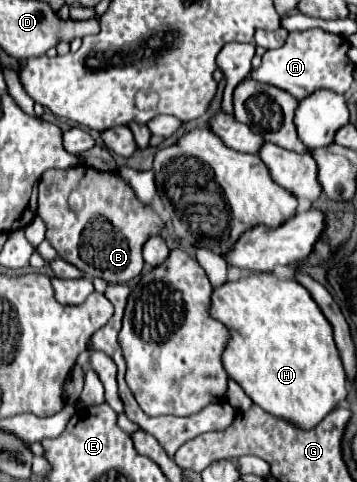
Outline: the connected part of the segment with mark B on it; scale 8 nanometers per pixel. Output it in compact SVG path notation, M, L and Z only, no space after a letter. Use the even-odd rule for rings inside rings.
M88 165L50 169L40 179L38 217L46 223L46 239L58 255L78 267L86 277L102 277L108 283L128 283L142 271L144 243L160 235L164 221L152 207L142 205L126 181L114 171L98 171ZM78 189L84 197L82 209L74 211L68 195ZM96 253L96 259L94 259Z

